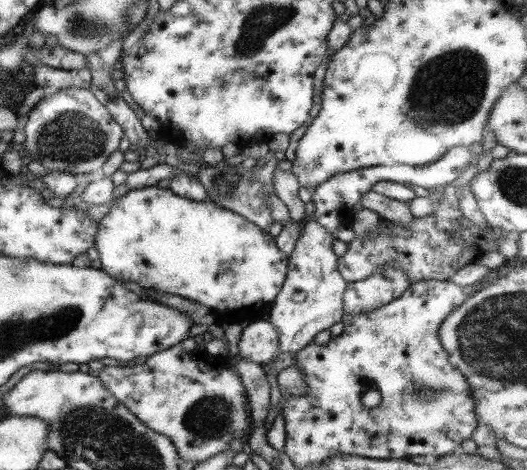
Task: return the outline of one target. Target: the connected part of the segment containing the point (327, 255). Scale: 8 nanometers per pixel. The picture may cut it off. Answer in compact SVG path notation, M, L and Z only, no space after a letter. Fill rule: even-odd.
M314 214L307 217L307 220L301 225L300 235L295 240L292 252L287 258L286 276L282 283L278 295L274 297L274 301L268 308L265 319L272 324L272 328L276 328L278 332L278 351L272 361L266 365L262 365L264 378L268 378L268 366L270 366L279 354L282 352L292 352L295 355L299 348L302 348L312 342L318 332L330 329L336 322L342 319L342 300L347 282L340 276L337 269L337 256L332 250L331 244L333 239L313 218Z

